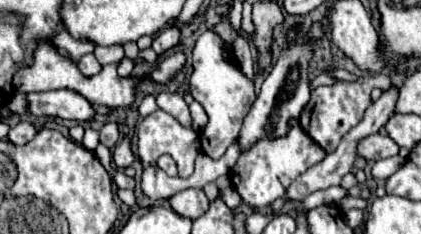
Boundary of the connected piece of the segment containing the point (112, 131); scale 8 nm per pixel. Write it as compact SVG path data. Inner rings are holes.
M109 123L109 125L105 125L101 129L101 145L113 149L117 139L119 139L119 127L117 127L117 123Z

